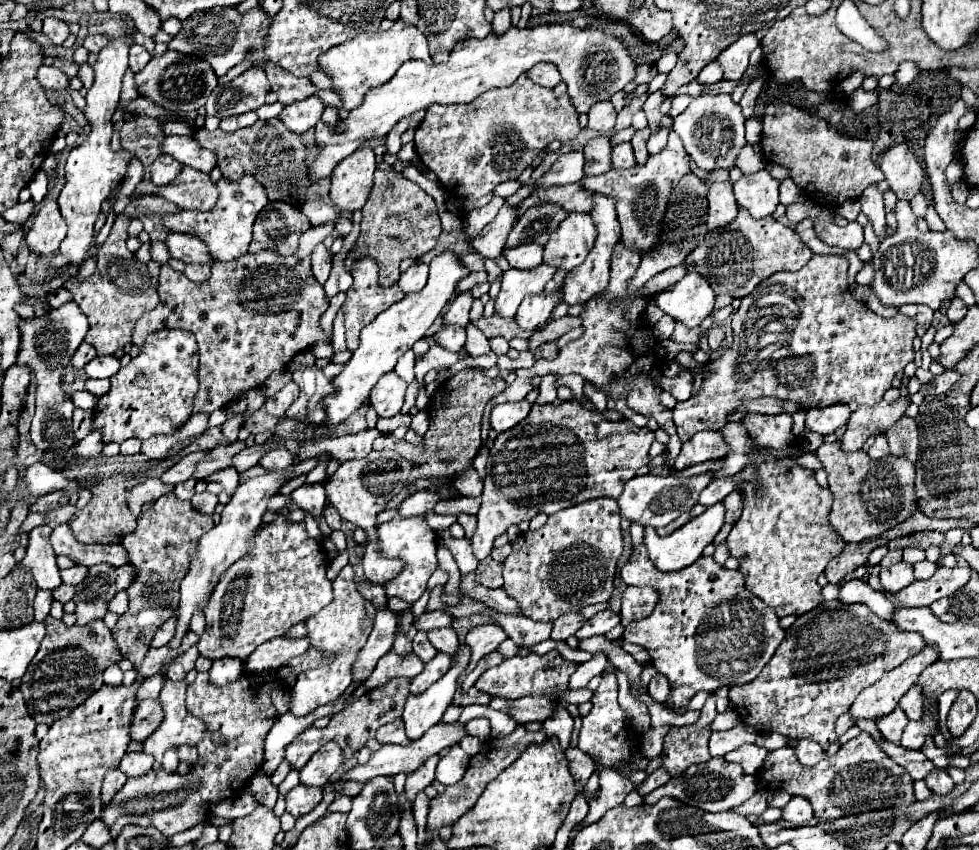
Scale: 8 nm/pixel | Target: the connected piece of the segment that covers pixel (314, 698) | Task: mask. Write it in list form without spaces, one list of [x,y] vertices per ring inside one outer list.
[[[350,564],[344,566],[340,570],[340,574],[332,580],[332,592],[334,592],[332,602],[328,606],[324,606],[324,610],[320,610],[318,614],[308,616],[304,620],[306,630],[308,630],[306,636],[310,640],[310,648],[332,654],[332,658],[326,660],[324,664],[320,664],[318,668],[312,668],[312,670],[306,670],[300,674],[300,684],[296,684],[290,694],[292,696],[290,698],[290,712],[296,716],[306,716],[316,706],[322,706],[322,704],[336,700],[350,686],[352,666],[354,666],[360,650],[366,646],[368,636],[374,626],[376,608],[370,600],[366,600],[356,590],[354,568]]]

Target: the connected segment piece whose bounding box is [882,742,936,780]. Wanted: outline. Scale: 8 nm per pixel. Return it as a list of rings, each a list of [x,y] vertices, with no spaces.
[[[884,742],[882,750],[900,766],[904,766],[910,776],[914,780],[922,780],[926,778],[932,770],[936,770],[936,766],[922,754],[922,750],[908,750],[904,746],[896,746],[896,744],[890,744],[890,742]]]

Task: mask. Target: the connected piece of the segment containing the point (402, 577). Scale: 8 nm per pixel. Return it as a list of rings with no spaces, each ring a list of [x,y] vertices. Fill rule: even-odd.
[[[410,516],[410,518],[392,518],[390,522],[380,524],[378,528],[378,552],[384,558],[396,558],[402,560],[404,566],[400,574],[392,580],[388,580],[384,586],[386,596],[392,598],[402,598],[406,602],[416,602],[424,592],[426,592],[426,582],[432,576],[432,572],[438,568],[436,562],[436,548],[438,548],[438,538],[436,534],[426,526],[422,516]]]

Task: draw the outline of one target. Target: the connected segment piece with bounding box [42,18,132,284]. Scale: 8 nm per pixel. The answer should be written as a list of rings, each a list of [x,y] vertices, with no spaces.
[[[108,18],[102,20],[94,26],[90,26],[92,34],[104,34],[108,36],[108,44],[98,52],[98,60],[92,66],[94,68],[94,84],[86,94],[86,110],[84,116],[90,122],[90,134],[82,144],[70,150],[68,160],[66,160],[66,172],[64,172],[64,188],[60,190],[58,196],[58,206],[62,212],[62,218],[68,224],[68,234],[60,244],[60,254],[68,258],[68,264],[62,268],[54,268],[48,272],[46,280],[42,284],[50,284],[54,278],[58,278],[66,268],[70,266],[80,266],[84,264],[92,238],[94,238],[94,222],[100,212],[102,200],[106,200],[118,180],[124,178],[126,174],[126,164],[132,158],[130,152],[114,152],[110,148],[110,136],[112,136],[112,114],[116,110],[120,90],[122,90],[122,76],[128,70],[128,50],[130,44],[126,42],[132,34],[128,32],[128,20],[120,18]]]

